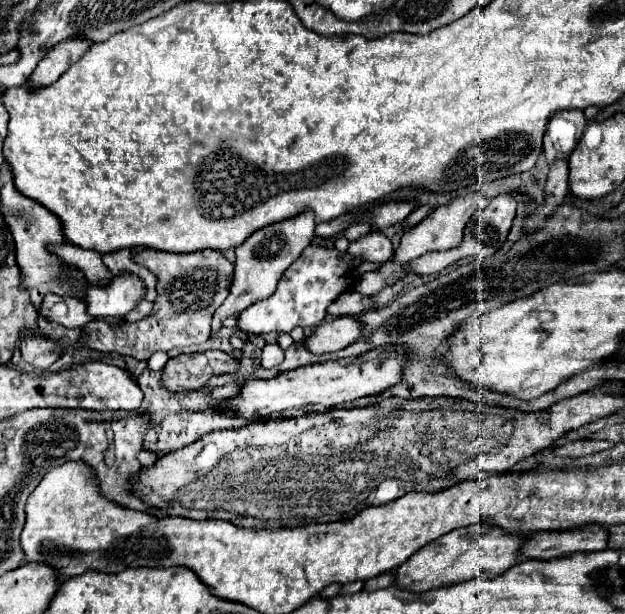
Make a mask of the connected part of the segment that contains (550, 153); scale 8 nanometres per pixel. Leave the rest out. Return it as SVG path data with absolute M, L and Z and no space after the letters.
M545 133L544 138L543 138L543 154L547 159L547 162L549 164L552 164L552 161L554 159L563 159L567 160L568 155L565 153L564 156L561 152L557 151L553 147L553 143L551 142L549 136L547 133Z

